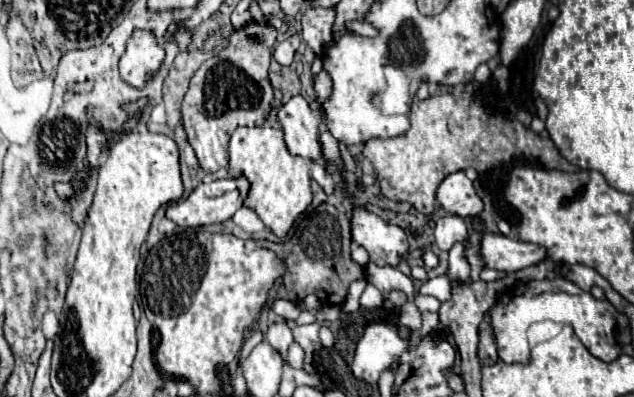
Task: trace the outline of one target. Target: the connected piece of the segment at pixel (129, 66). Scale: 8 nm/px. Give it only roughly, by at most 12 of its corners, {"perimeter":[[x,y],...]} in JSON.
{"perimeter":[[136,29],[118,63],[122,81],[144,89],[166,51]]}

